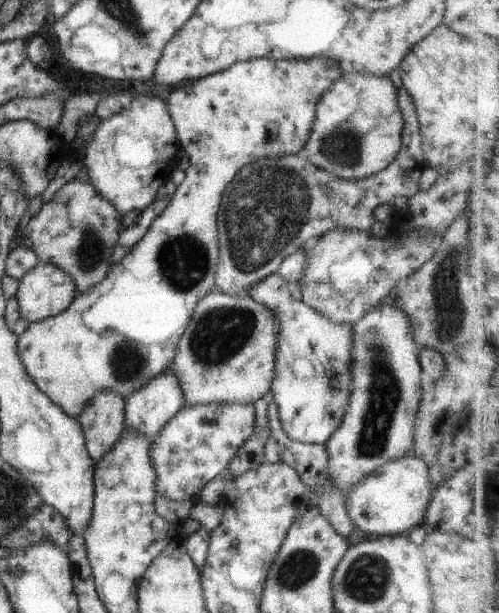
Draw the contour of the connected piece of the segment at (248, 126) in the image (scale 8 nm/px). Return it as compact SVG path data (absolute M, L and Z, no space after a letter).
M248 59L246 62L237 62L230 65L227 69L218 71L217 73L206 75L198 80L182 83L171 90L167 99L167 107L175 124L178 135L179 145L182 147L181 153L189 157L189 167L184 171L185 179L170 198L169 205L151 222L145 235L131 248L131 251L123 256L121 261L113 263L108 271L107 277L102 279L94 286L88 287L80 294L76 294L73 301L67 309L52 315L50 318L41 321L30 322L27 329L17 338L17 351L27 375L33 380L35 386L51 400L52 403L61 407L65 414L71 418L78 420L81 411L87 406L87 402L91 402L97 393L115 392L121 398L131 395L131 392L139 390L141 387L149 383L151 379L155 379L159 373L163 373L168 365L175 357L180 337L187 329L188 323L191 321L194 309L199 300L206 296L214 286L216 267L219 263L218 258L218 227L217 216L219 215L219 206L222 198L222 191L227 189L227 185L233 181L232 179L238 174L238 169L244 165L254 162L257 158L281 156L291 157L297 154L304 147L309 139L313 122L315 121L315 110L317 102L325 91L331 85L321 85L321 81L335 81L343 73L309 73L309 59Z

